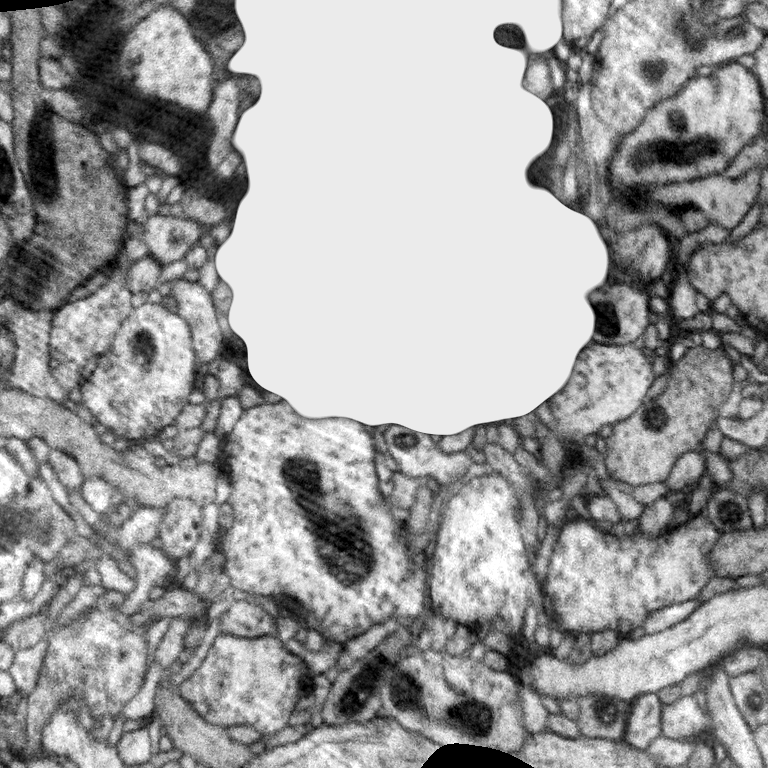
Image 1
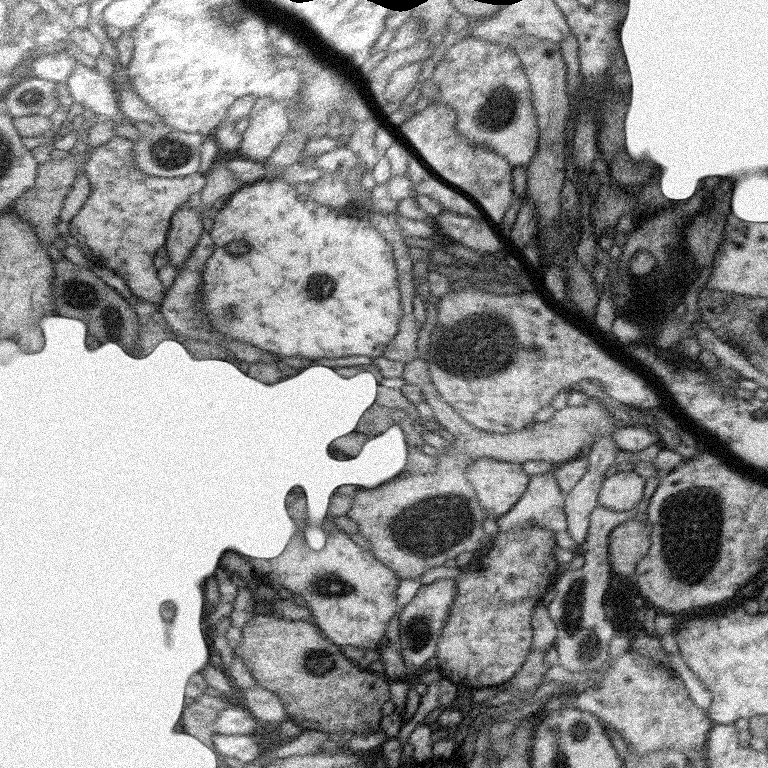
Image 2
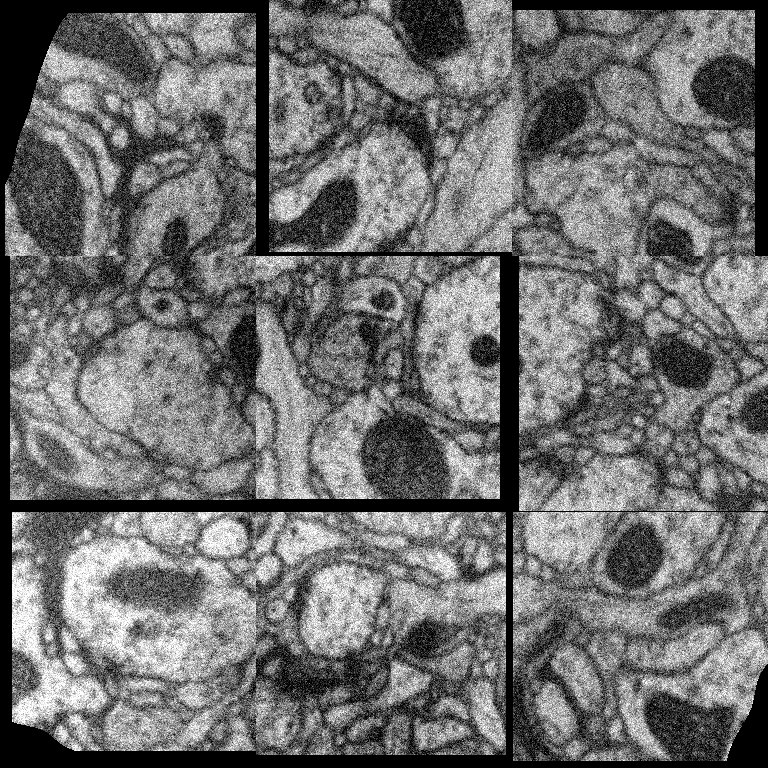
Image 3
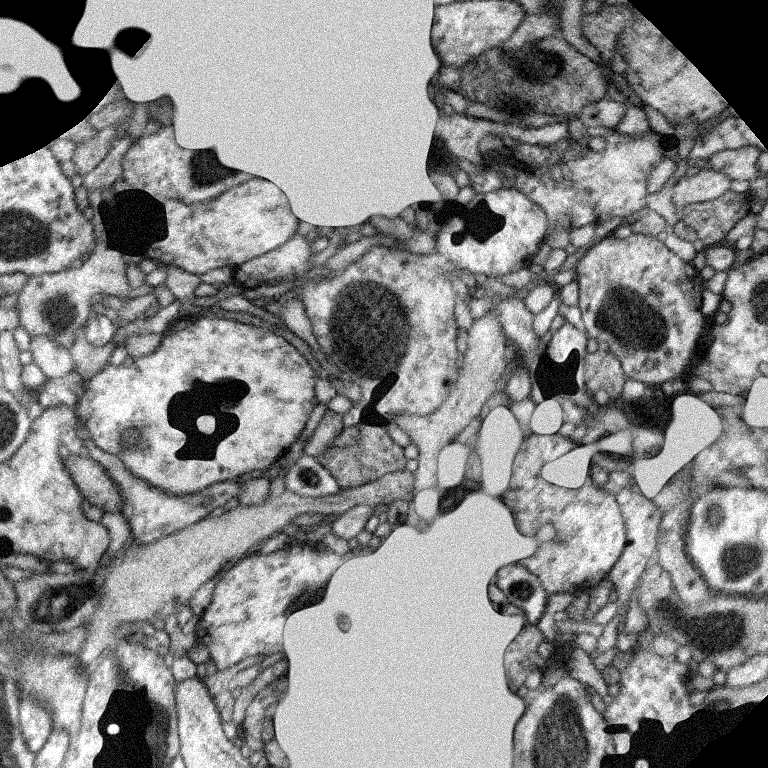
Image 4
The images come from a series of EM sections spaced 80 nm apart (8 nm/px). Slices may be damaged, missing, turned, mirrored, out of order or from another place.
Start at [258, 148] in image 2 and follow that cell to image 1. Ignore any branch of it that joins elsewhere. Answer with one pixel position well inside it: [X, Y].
[153, 566]

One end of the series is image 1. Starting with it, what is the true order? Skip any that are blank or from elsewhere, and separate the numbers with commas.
1, 2, 4, 3

